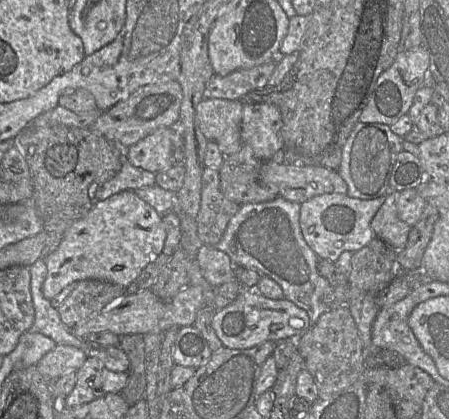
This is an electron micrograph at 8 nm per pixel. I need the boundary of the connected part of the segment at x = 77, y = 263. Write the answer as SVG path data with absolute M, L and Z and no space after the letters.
M124 190L105 200L96 201L83 218L70 226L58 248L45 257L47 276L42 285L43 295L52 300L72 282L85 279L107 281L131 292L133 283L142 270L163 253L165 240L166 230L162 215L133 190Z

